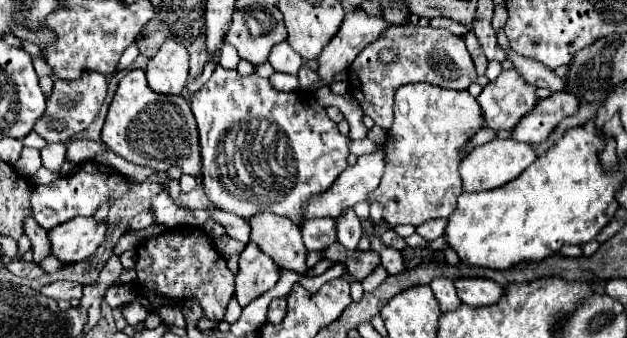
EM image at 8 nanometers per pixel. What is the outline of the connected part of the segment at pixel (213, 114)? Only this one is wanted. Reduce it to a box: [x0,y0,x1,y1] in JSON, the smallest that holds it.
[191,65,349,225]

